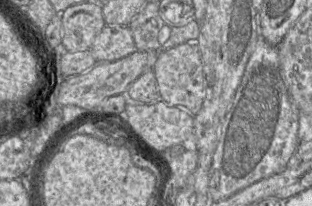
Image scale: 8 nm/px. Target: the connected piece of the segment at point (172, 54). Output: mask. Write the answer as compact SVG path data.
M186 42L159 53L153 67L160 99L167 105L180 107L195 116L205 99L205 77L201 55L195 42Z

